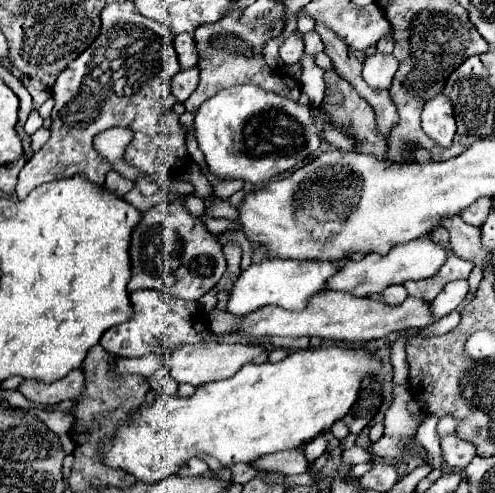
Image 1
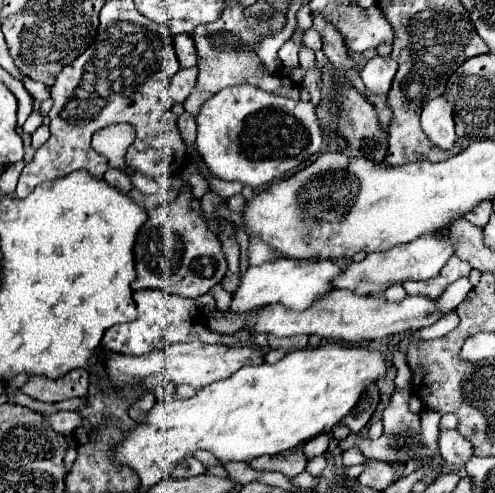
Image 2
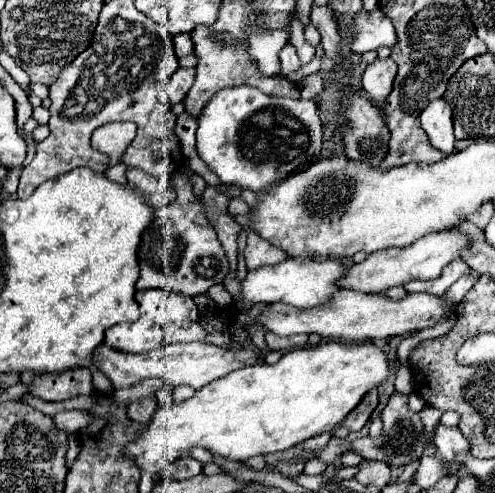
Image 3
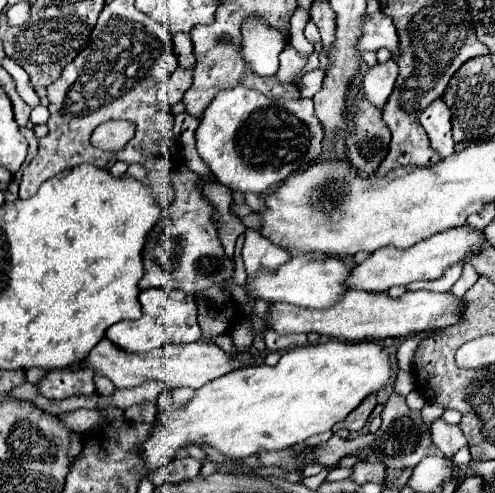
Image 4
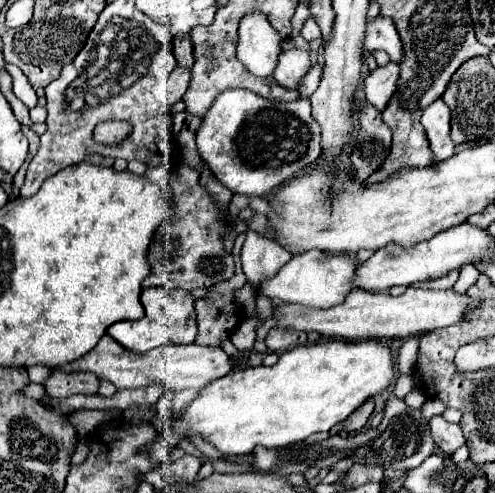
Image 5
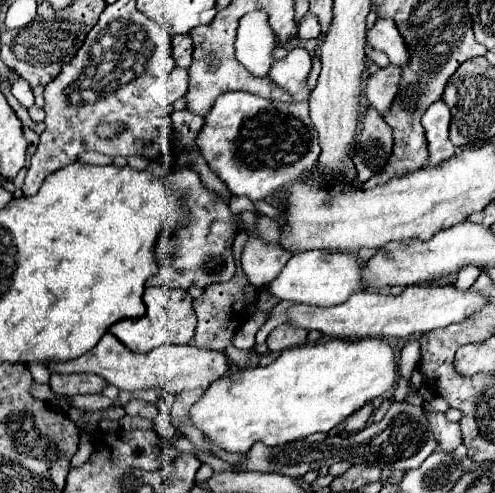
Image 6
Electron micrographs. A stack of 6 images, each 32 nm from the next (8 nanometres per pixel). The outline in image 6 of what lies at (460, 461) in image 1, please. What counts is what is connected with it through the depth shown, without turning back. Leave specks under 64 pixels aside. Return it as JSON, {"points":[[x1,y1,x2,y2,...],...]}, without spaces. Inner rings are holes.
{"points":[[428,412,428,422,432,426,434,438,444,452,454,452,458,444,462,444,462,434,460,434,460,424,454,424,446,420,444,412]]}

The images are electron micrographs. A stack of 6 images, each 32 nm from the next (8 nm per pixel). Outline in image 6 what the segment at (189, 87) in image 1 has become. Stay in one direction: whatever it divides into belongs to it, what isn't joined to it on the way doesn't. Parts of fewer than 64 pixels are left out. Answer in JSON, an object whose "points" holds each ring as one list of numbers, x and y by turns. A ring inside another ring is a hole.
{"points":[[174,68,174,72,168,78,168,92,172,94,172,98,180,98,186,94,188,88,188,74,182,68]]}

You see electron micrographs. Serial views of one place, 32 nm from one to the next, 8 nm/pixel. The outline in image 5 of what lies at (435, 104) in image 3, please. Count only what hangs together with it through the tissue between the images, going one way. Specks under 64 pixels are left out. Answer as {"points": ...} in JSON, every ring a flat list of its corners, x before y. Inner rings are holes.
{"points":[[436,100,434,104,430,104,424,110,420,122,426,128,434,164,450,158,454,154,454,142,450,140,450,108,444,104,444,100]]}

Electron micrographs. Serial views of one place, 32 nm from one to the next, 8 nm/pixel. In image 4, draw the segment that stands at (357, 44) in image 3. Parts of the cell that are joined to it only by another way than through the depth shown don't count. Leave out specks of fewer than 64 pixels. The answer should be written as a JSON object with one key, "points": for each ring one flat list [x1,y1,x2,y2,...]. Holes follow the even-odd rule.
{"points":[[382,12,374,14,374,16,366,16,364,18,364,30,362,30,362,38,358,42,358,50,366,52,366,50,380,50,386,48,390,50,392,56,398,56,398,48,400,48,400,40,396,34,396,28,392,24,392,18,384,16]]}

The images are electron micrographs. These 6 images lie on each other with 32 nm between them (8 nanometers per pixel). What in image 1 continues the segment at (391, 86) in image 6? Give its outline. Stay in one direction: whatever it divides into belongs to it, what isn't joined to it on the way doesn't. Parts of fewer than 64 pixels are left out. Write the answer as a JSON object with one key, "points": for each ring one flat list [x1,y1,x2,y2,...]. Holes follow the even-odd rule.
{"points":[[374,54,364,60,364,82,376,90,388,90,398,70,398,60,392,54]]}

